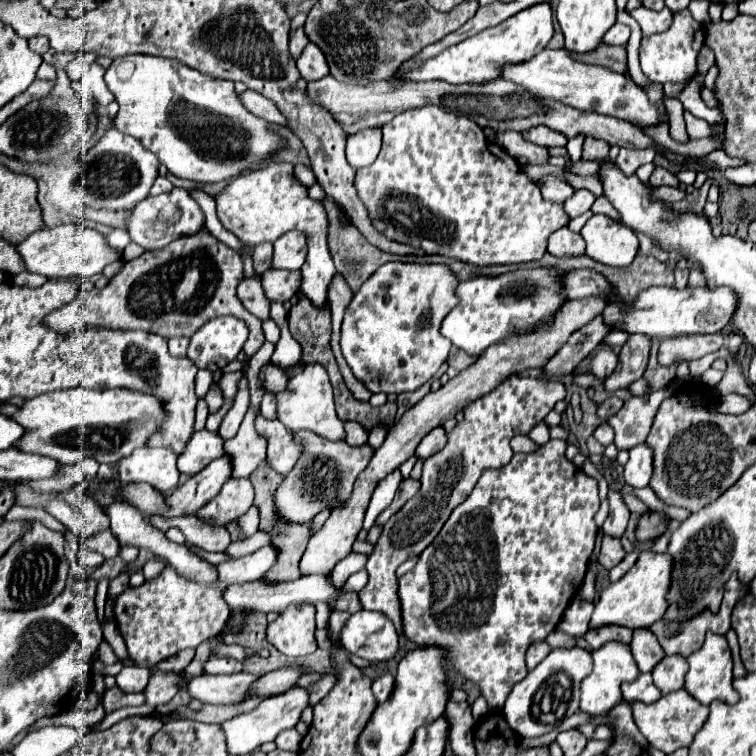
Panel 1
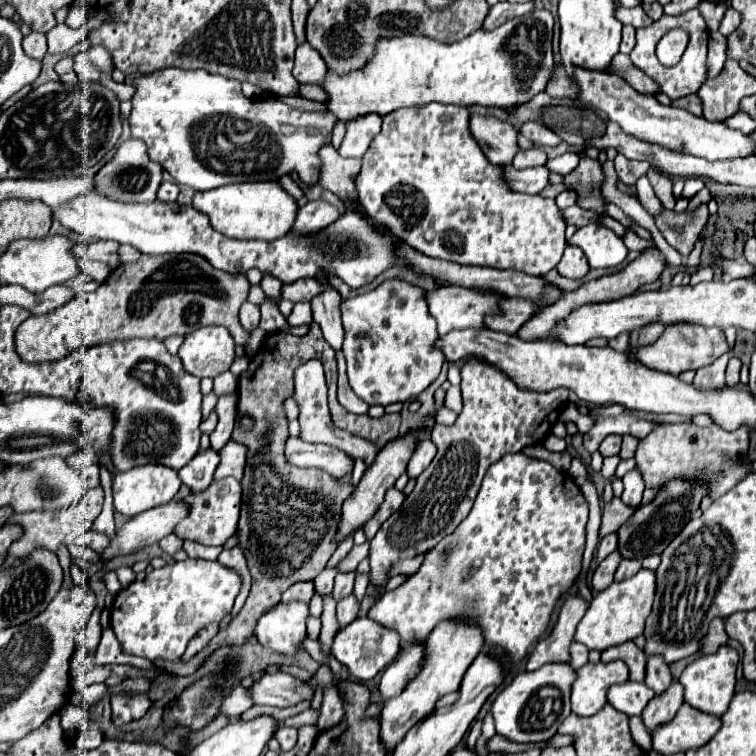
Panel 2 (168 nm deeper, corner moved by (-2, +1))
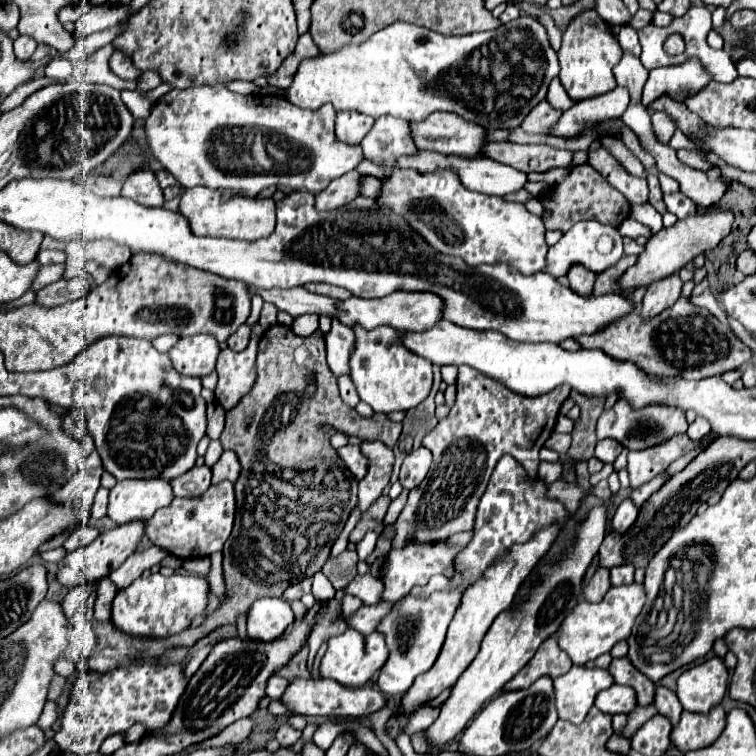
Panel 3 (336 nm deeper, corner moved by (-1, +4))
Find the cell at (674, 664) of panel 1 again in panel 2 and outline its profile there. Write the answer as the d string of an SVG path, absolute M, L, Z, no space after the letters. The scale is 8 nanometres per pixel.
M672 681L670 691L666 691L666 695L662 697L654 697L642 711L642 721L644 721L646 731L652 735L660 725L670 723L682 703L684 703L682 685L678 681Z

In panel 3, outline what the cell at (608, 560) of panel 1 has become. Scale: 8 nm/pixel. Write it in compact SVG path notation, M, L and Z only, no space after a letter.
M599 568L599 570L595 572L595 576L589 580L589 584L587 584L585 592L583 592L583 594L585 594L585 600L589 600L589 602L599 602L609 588L611 588L609 570L607 570L607 568Z

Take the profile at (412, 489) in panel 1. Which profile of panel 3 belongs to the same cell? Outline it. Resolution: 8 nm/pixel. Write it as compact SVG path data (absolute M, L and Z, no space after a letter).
M383 494L359 520L359 524L355 526L355 530L351 532L349 540L351 542L359 542L369 530L379 530L383 526L383 518L387 514L387 508L391 504L391 498L387 494Z

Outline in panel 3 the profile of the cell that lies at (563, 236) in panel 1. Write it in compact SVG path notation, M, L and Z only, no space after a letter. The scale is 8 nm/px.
M575 264L567 272L567 280L571 290L579 294L591 294L593 282L595 282L595 272L587 272L587 268L581 268L581 264Z

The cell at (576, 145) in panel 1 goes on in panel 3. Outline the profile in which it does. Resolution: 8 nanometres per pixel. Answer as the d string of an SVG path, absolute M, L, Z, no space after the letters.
M559 166L559 168L551 168L547 172L531 172L529 180L531 182L547 182L549 186L553 186L553 184L559 184L561 180L565 180L565 174L569 174L569 172L571 172L569 166L567 168Z

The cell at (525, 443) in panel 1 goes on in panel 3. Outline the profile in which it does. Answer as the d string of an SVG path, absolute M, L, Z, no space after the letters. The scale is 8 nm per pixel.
M557 460L557 462L541 462L538 466L538 478L545 480L547 484L559 480L563 474L563 464Z

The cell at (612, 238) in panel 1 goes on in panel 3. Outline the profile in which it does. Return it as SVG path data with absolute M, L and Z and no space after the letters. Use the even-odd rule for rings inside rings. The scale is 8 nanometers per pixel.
M583 220L583 222L577 222L569 232L563 234L563 238L549 248L549 254L547 254L547 266L545 266L545 272L549 272L551 276L559 278L563 274L567 274L567 270L577 262L577 264L583 264L587 270L591 272L603 272L611 266L615 266L623 256L623 242L621 242L621 234L617 232L615 226L603 226L599 222L589 222L589 220ZM601 238L609 238L611 240L611 248L609 250L599 250L599 242Z

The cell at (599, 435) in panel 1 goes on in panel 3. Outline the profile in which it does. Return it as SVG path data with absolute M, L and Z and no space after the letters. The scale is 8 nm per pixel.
M607 438L607 440L597 442L597 446L595 446L595 456L597 456L601 462L615 462L615 458L617 458L619 452L621 452L621 448L623 448L623 446L621 446L617 440Z

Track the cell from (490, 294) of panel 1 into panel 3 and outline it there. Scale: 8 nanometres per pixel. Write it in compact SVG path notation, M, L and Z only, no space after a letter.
M393 292L385 298L375 298L375 300L351 296L349 300L339 302L337 318L349 328L353 328L355 324L361 324L365 330L373 330L375 326L389 324L393 328L409 330L409 332L425 332L425 328L433 328L433 324L443 320L441 298L433 296L431 292Z

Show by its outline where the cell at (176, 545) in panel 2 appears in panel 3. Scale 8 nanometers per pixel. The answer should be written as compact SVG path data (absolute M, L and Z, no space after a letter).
M151 546L151 548L143 550L143 552L135 552L117 570L113 570L113 574L109 578L115 582L115 586L119 590L123 590L133 580L137 580L145 570L149 570L155 564L159 564L167 554L169 552L165 548L161 548L161 546Z

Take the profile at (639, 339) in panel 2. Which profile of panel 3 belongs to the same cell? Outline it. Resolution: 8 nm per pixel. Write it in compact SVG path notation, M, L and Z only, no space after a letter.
M677 274L649 284L641 310L639 310L639 316L643 320L651 320L653 316L659 316L663 310L667 310L679 298L681 286L683 286L683 282L679 280Z

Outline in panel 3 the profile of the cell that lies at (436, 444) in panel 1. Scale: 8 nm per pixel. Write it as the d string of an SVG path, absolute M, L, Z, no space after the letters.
M423 446L417 450L411 450L401 466L401 474L399 474L401 486L409 488L409 490L419 486L421 480L427 476L429 466L431 466L431 452L429 450L425 450Z

